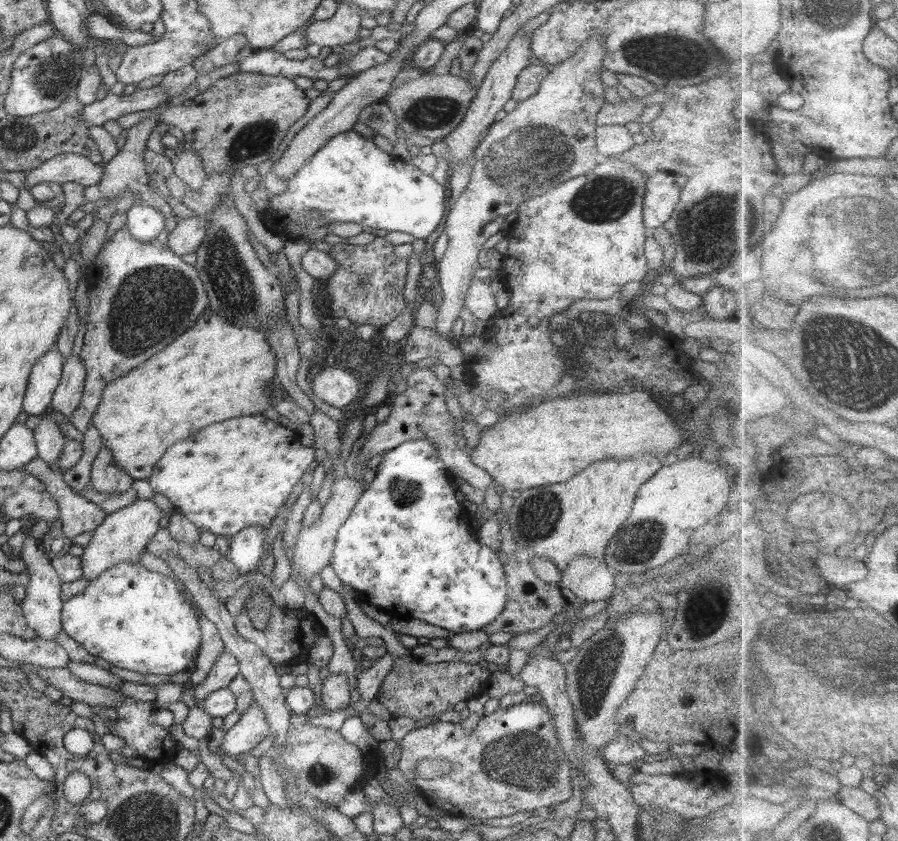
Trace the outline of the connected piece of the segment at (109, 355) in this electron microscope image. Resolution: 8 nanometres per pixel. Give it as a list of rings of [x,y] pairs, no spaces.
[[[123,219],[108,232],[107,240],[98,252],[86,281],[89,292],[88,324],[80,359],[86,367],[87,376],[80,404],[70,418],[72,426],[81,433],[86,432],[85,428],[91,424],[91,418],[100,404],[101,394],[110,382],[126,376],[130,370],[149,360],[172,340],[176,340],[182,332],[193,328],[203,311],[209,307],[209,297],[195,267],[186,263],[158,239],[150,242],[135,239]]]

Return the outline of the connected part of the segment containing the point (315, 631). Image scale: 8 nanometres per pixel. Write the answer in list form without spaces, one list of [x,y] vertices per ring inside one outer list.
[[[257,588],[252,589],[251,595],[243,604],[242,610],[236,617],[234,617],[236,630],[244,638],[247,638],[250,642],[259,646],[264,656],[272,661],[274,666],[278,664],[292,665],[302,661],[306,662],[306,658],[308,658],[310,650],[312,650],[312,647],[316,644],[318,637],[326,635],[323,628],[305,608],[280,608],[273,603],[271,613],[267,616],[267,627],[263,628],[258,636],[254,636],[254,634],[252,634],[252,636],[246,634],[246,624],[250,622],[249,612],[247,612],[247,604],[256,591]]]

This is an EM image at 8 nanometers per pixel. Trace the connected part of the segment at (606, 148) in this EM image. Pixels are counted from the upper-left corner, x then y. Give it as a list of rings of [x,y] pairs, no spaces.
[[[624,125],[597,126],[595,144],[602,159],[621,155],[636,145],[632,140],[632,133]]]

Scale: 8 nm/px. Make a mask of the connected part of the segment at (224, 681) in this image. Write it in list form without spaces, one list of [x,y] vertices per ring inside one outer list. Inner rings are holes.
[[[224,650],[215,660],[205,679],[194,686],[195,700],[204,700],[209,694],[216,692],[216,690],[226,688],[238,674],[238,659]]]

